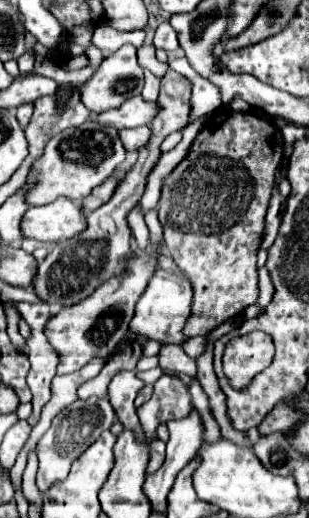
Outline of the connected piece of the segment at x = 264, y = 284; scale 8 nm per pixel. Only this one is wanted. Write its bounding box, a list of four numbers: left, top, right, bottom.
[255,268,273,308]

